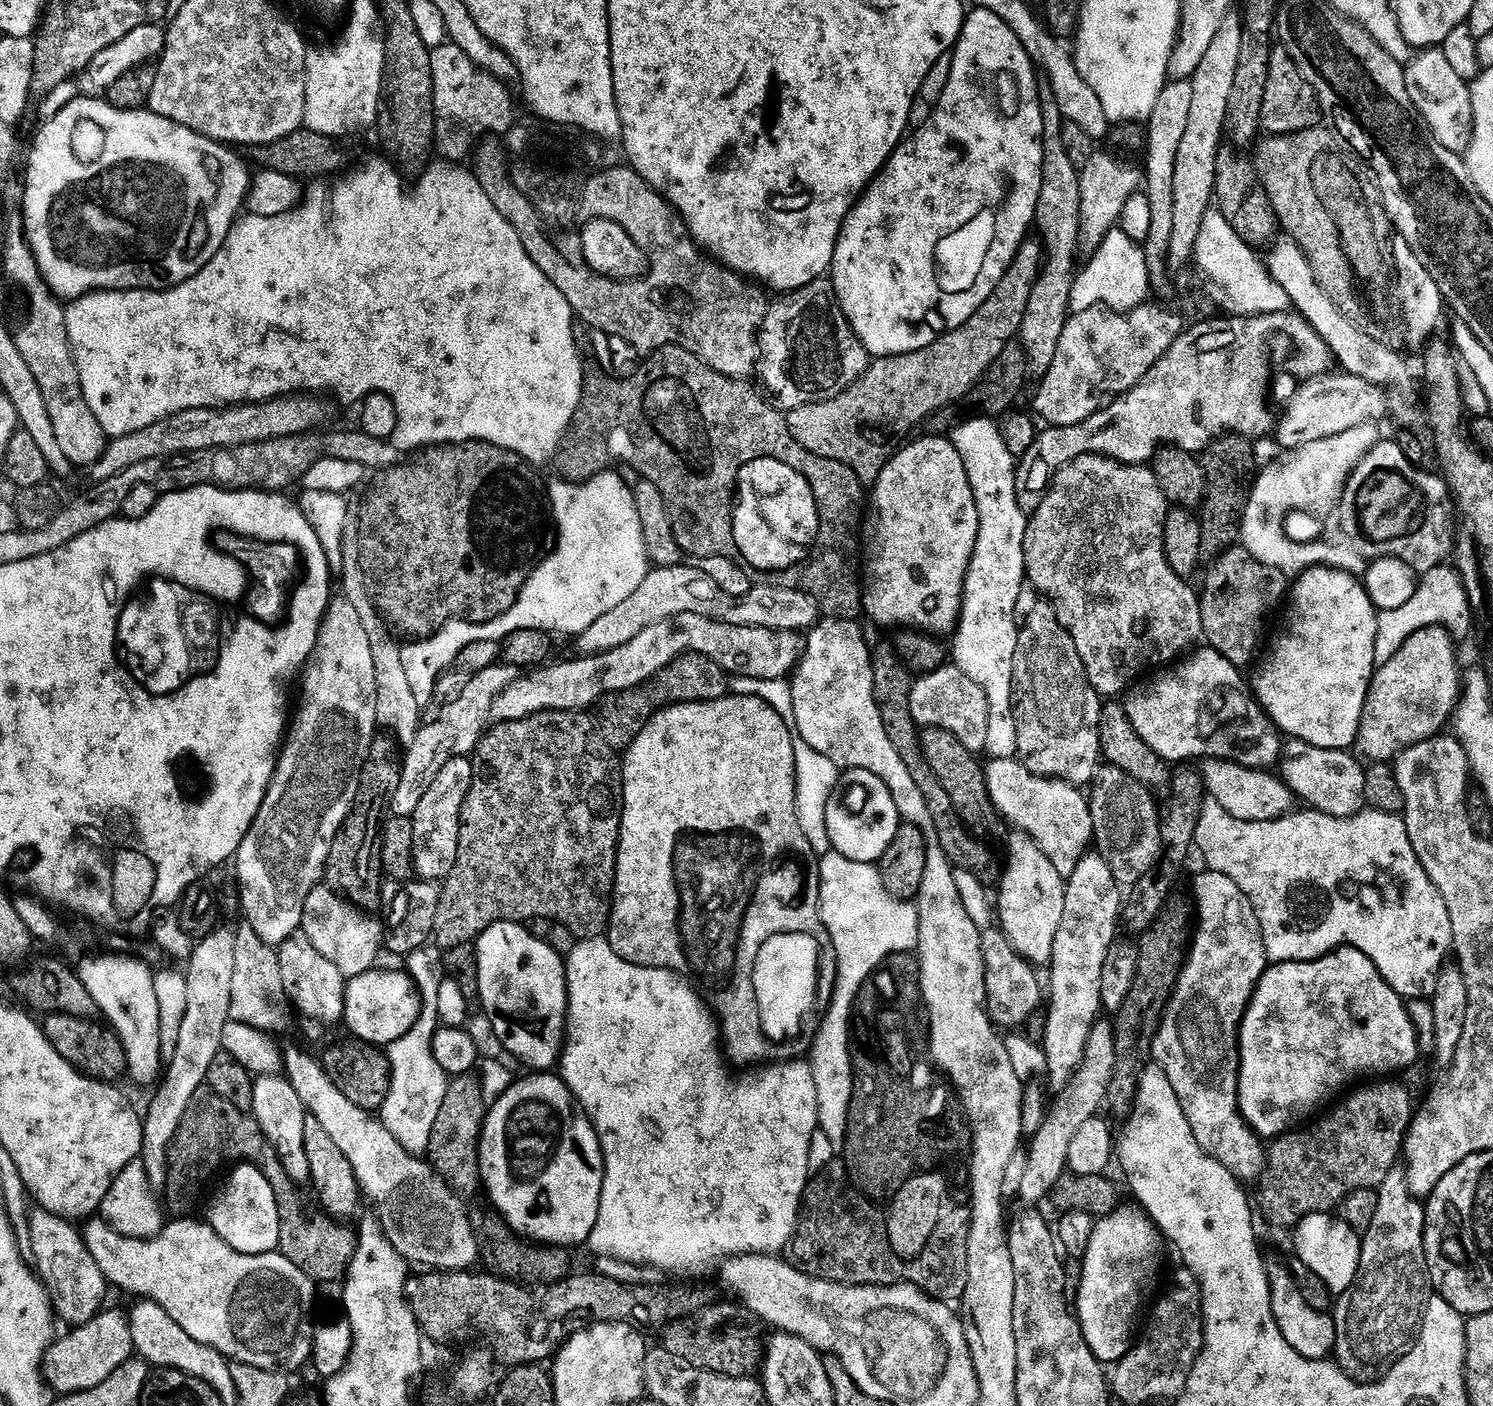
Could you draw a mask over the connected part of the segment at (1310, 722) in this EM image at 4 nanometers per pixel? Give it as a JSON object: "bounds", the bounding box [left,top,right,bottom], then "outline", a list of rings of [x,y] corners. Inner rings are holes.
{"bounds":[1250,566,1378,749],"outline":[[[1327,566],[1307,568],[1297,576],[1290,588],[1290,604],[1291,600],[1292,621],[1288,624],[1288,633],[1278,637],[1264,661],[1262,656],[1255,665],[1252,680],[1250,676],[1251,691],[1285,737],[1319,748],[1351,749],[1358,738],[1368,687],[1378,667],[1378,609],[1370,602],[1363,583],[1356,576]]]}

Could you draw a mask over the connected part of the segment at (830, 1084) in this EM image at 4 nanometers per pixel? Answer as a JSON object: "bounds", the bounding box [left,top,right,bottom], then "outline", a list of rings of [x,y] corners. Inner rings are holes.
{"bounds":[810,850,920,1154],"outline":[[[835,850],[827,852],[824,856],[819,857],[820,862],[820,921],[824,923],[824,928],[830,934],[832,945],[836,951],[836,986],[831,993],[832,1005],[827,1005],[826,1011],[822,1016],[822,1023],[816,1029],[816,1040],[812,1043],[812,1051],[810,1053],[810,1063],[812,1065],[812,1073],[814,1074],[814,1086],[818,1086],[818,1132],[821,1137],[828,1139],[828,1144],[833,1148],[833,1153],[840,1154],[845,1151],[845,1144],[849,1137],[848,1130],[848,1111],[850,1110],[850,1102],[852,1101],[852,1091],[854,1090],[853,1079],[851,1078],[851,1054],[845,1049],[845,1045],[850,1041],[850,1021],[854,1016],[854,1005],[856,1003],[856,995],[860,993],[860,987],[866,982],[866,978],[871,976],[883,965],[887,956],[895,956],[897,954],[908,954],[913,951],[920,943],[920,911],[916,909],[912,900],[899,900],[894,894],[890,894],[890,890],[886,890],[886,886],[882,882],[882,874],[876,864],[863,864],[862,862],[854,862],[850,858],[846,858],[842,854],[838,854]]]}

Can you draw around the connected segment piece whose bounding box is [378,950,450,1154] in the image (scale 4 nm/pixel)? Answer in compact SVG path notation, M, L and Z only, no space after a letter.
M427 951L411 952L406 957L406 972L411 977L420 995L420 1012L417 1021L398 1038L398 1042L387 1045L388 1064L392 1067L390 1094L384 1105L378 1110L378 1118L398 1138L401 1146L413 1154L427 1153L430 1146L430 1134L434 1130L434 1122L438 1119L438 1110L442 1110L442 1098L446 1098L450 1078L438 1066L432 1050L432 1039L436 1029L441 1027L438 1014L438 992L441 977L436 976L438 964L427 956Z

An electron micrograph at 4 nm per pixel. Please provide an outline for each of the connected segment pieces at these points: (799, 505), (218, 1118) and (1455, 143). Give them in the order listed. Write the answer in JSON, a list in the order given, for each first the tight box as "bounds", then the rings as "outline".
[{"bounds":[732,458,820,572],"outline":[[[772,458],[752,459],[740,468],[732,525],[735,544],[740,550],[743,563],[756,572],[786,570],[797,566],[807,557],[806,542],[810,536],[816,537],[820,532],[817,503],[814,502],[814,496],[810,496],[810,490],[806,498],[806,486],[802,490],[800,474]]]},{"bounds":[166,1086,357,1282],"outline":[[[207,1086],[200,1088],[198,1094],[194,1094],[194,1098],[190,1098],[190,1106],[182,1118],[182,1126],[178,1126],[178,1134],[168,1151],[166,1195],[168,1195],[169,1206],[176,1211],[176,1214],[183,1213],[180,1211],[191,1206],[192,1199],[195,1198],[196,1191],[199,1190],[203,1180],[210,1179],[223,1164],[232,1166],[237,1162],[253,1164],[258,1170],[262,1170],[262,1174],[266,1174],[266,1182],[270,1182],[270,1186],[274,1190],[282,1229],[282,1254],[286,1258],[290,1258],[290,1262],[294,1262],[294,1266],[298,1266],[298,1270],[305,1272],[314,1282],[321,1282],[320,1280],[343,1281],[347,1277],[348,1267],[352,1265],[352,1259],[356,1253],[357,1233],[353,1229],[351,1232],[350,1229],[343,1228],[340,1225],[343,1223],[337,1222],[323,1211],[317,1210],[318,1212],[312,1216],[307,1202],[304,1201],[303,1194],[300,1193],[301,1185],[292,1180],[290,1174],[286,1174],[286,1170],[276,1153],[276,1148],[264,1137],[264,1131],[258,1126],[256,1117],[238,1110],[238,1106],[234,1106],[234,1102],[226,1102],[226,1098],[214,1094],[212,1088]]]},{"bounds":[1404,47,1472,153],"outline":[[[1439,47],[1417,51],[1407,61],[1404,77],[1410,102],[1414,102],[1416,109],[1424,115],[1432,136],[1438,138],[1446,150],[1463,153],[1472,137],[1472,89],[1469,81],[1453,71],[1446,54]]]}]

